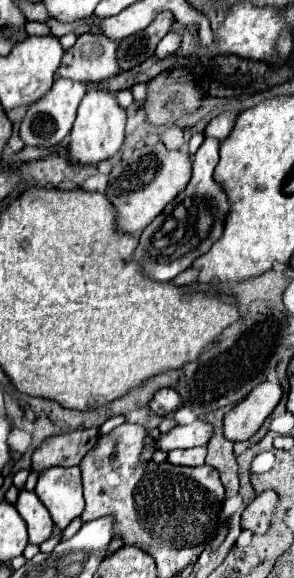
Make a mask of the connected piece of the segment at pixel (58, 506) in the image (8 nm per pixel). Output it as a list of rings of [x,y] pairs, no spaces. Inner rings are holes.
[[[47,468],[39,474],[35,492],[43,506],[49,510],[53,524],[65,530],[69,522],[85,510],[83,488],[81,488],[81,468]]]

